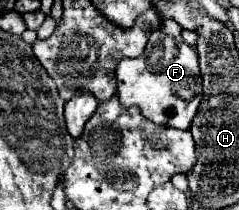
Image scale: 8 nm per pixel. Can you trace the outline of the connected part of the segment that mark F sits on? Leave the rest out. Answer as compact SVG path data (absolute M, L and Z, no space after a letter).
M164 20L160 28L152 32L148 40L148 58L124 58L116 68L118 98L124 106L140 106L142 114L154 124L164 124L180 130L188 130L192 118L200 106L200 68L198 54L190 48L182 36L182 28L174 20Z

